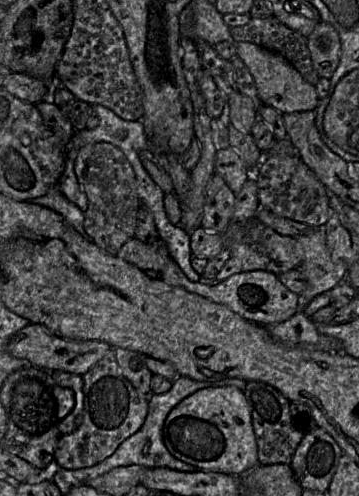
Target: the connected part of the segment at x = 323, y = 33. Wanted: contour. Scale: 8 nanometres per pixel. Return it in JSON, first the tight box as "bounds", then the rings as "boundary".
{"bounds":[306,21,341,79],"boundary":[[[320,21],[306,39],[314,69],[320,78],[330,79],[341,56],[338,32],[329,23]]]}

